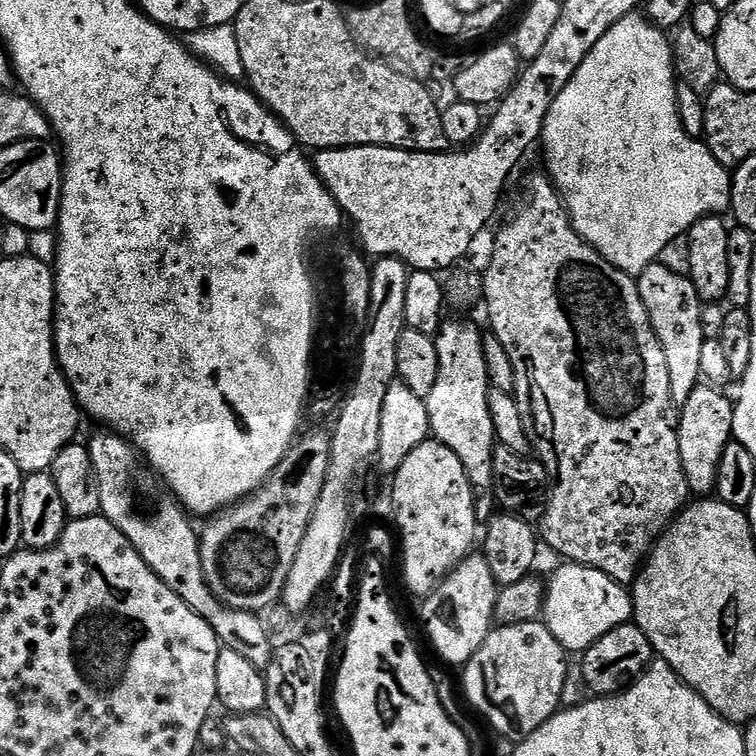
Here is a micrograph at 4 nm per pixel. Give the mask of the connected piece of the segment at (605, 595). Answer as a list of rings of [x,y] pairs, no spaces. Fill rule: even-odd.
[[[571,562],[561,565],[553,574],[552,581],[547,581],[542,620],[548,625],[550,634],[558,638],[565,653],[583,654],[587,648],[594,646],[594,642],[598,642],[598,638],[633,619],[632,597],[625,585],[614,582],[602,574],[602,570]]]

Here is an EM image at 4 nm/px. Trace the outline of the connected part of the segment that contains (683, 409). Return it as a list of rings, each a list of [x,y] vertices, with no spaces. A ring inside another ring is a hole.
[[[699,384],[694,393],[680,406],[677,419],[678,448],[686,474],[688,491],[693,497],[704,498],[715,493],[718,462],[725,446],[730,443],[735,405],[710,384]]]

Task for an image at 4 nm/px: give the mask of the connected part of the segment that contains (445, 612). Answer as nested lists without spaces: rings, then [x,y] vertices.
[[[469,554],[453,568],[452,573],[429,596],[423,597],[424,624],[443,663],[463,666],[486,642],[494,627],[494,602],[498,585],[482,554]]]

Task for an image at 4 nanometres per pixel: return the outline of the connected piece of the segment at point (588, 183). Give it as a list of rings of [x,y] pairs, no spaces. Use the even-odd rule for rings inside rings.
[[[633,14],[622,18],[622,22],[618,22],[614,26],[610,26],[610,30],[606,30],[606,34],[602,34],[602,38],[594,46],[594,50],[590,50],[590,54],[586,54],[586,58],[582,62],[582,66],[578,66],[578,70],[574,70],[574,78],[570,78],[570,82],[566,82],[566,86],[562,90],[562,94],[558,94],[558,98],[554,98],[554,102],[550,106],[550,110],[546,114],[544,119],[544,131],[542,133],[542,145],[544,144],[544,164],[546,169],[546,175],[553,188],[562,197],[566,211],[569,218],[572,220],[572,229],[579,234],[581,238],[585,240],[590,246],[594,246],[598,250],[598,254],[602,254],[602,258],[606,258],[606,262],[610,262],[618,270],[622,270],[627,276],[638,278],[646,270],[646,266],[657,263],[659,254],[674,238],[679,235],[687,233],[694,226],[694,222],[701,220],[703,216],[710,216],[713,214],[724,214],[731,209],[732,206],[732,172],[721,166],[718,162],[718,158],[714,158],[714,154],[710,154],[708,145],[704,143],[703,139],[693,138],[686,134],[686,130],[682,126],[680,121],[680,115],[678,114],[678,106],[676,105],[676,85],[678,83],[678,77],[676,75],[676,66],[672,62],[672,46],[669,37],[665,35],[661,29],[657,28],[647,15]]]

